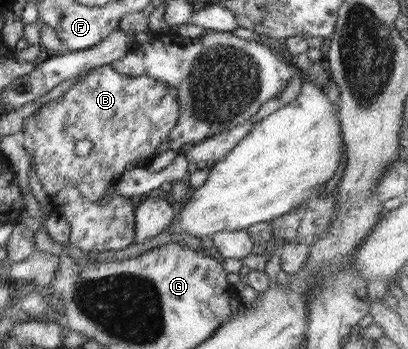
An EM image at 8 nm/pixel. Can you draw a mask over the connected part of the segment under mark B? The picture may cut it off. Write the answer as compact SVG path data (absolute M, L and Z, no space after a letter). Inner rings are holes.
M111 65L97 67L86 72L84 78L75 81L64 96L49 101L40 111L26 117L21 147L34 161L33 170L47 194L54 195L66 186L73 185L86 199L98 202L108 186L118 181L126 170L150 162L158 147L168 141L179 113L175 88L147 75L122 75ZM82 139L88 139L94 146L89 155L78 156L74 151L76 143Z

